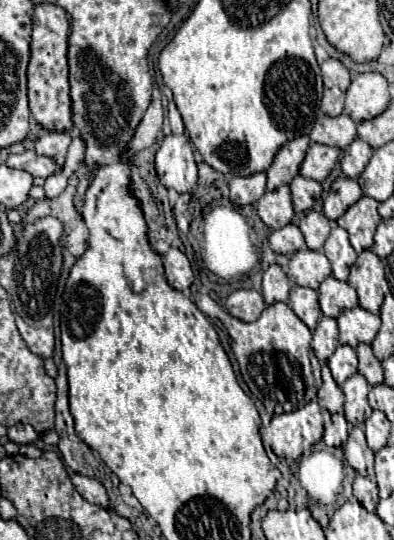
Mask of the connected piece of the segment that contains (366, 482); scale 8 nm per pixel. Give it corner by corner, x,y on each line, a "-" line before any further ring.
356,475
354,479
354,497
368,509
374,511
378,505
378,485
370,477

